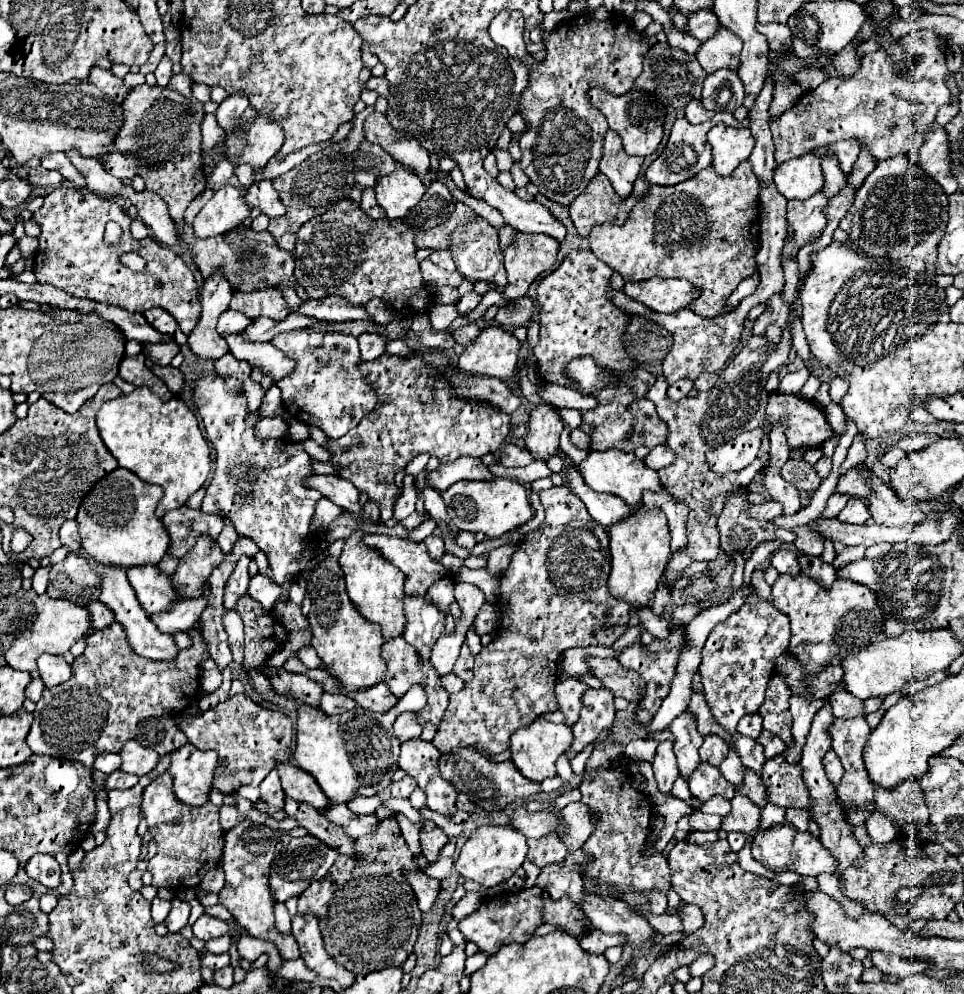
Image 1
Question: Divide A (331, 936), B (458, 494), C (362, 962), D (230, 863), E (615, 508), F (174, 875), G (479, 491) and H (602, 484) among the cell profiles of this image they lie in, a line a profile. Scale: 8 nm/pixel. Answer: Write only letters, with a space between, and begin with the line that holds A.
A C
B G
D
E
F
H

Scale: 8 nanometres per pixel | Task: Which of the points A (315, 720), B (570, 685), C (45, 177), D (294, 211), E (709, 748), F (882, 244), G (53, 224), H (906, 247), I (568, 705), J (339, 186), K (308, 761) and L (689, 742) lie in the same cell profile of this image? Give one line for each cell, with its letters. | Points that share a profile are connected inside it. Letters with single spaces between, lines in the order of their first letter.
A K
B I
C
D J
E
F H
G
L

